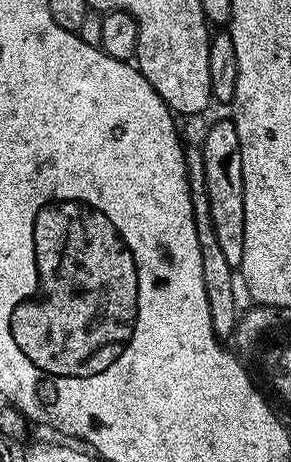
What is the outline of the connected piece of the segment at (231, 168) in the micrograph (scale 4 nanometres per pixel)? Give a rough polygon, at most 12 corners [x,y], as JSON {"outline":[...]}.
{"outline":[[232,118],[199,146],[211,225],[237,269],[243,261],[243,161]]}

